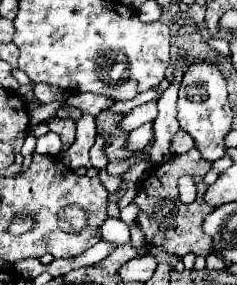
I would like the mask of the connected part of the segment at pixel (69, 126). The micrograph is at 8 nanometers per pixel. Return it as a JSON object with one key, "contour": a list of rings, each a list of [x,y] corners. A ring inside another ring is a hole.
{"contour":[[[53,118],[53,120],[49,120],[47,126],[49,126],[55,134],[59,134],[59,138],[61,138],[63,144],[71,146],[71,144],[75,142],[75,122],[73,122],[71,118],[65,118],[65,120]]]}

